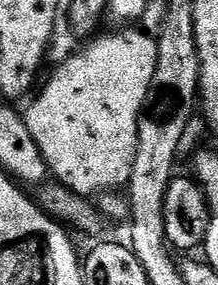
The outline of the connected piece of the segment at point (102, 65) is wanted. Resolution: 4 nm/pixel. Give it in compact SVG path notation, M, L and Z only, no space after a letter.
M142 29L121 30L105 35L103 38L90 39L85 48L63 61L51 74L41 94L34 100L33 104L24 111L25 121L35 144L39 146L44 161L47 162L50 175L66 188L79 193L83 197L95 196L97 192L103 192L111 188L126 187L131 176L131 165L135 160L136 147L138 146L138 118L141 116L142 108L146 104L147 94L150 93L151 81L155 78L156 63L159 62L159 50L156 39Z

